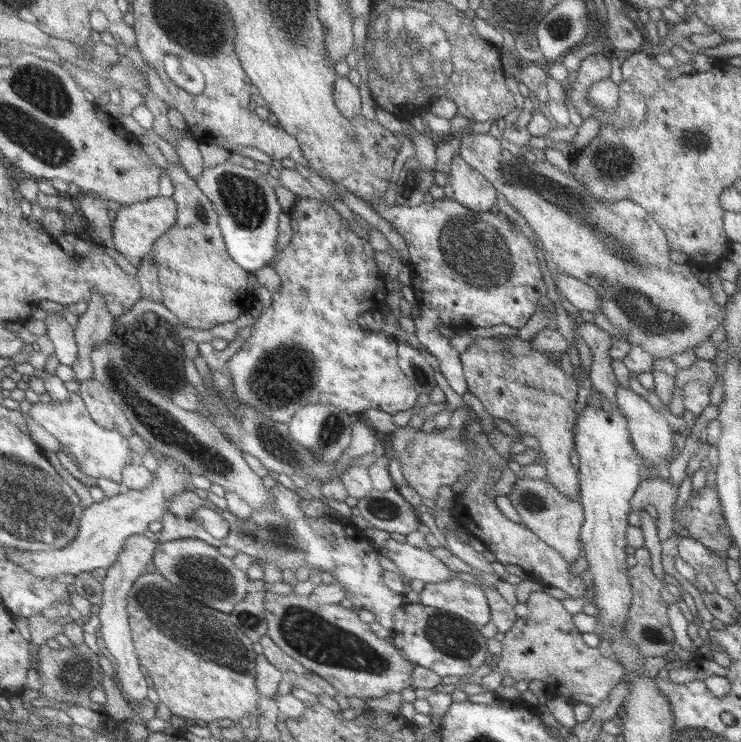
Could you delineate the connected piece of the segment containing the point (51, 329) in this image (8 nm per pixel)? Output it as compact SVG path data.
M50 313L44 321L49 338L55 345L55 356L59 362L68 366L76 365L80 359L80 346L76 341L76 327L60 314Z

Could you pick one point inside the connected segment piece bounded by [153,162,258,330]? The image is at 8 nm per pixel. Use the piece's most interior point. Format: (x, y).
(203, 285)

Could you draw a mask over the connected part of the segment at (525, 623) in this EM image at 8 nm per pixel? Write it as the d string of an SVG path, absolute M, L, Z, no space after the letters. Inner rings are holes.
M532 592L526 599L525 604L529 613L526 617L520 617L507 630L502 643L502 652L496 656L493 666L498 667L496 672L502 677L512 677L515 681L533 680L542 681L547 685L556 686L563 692L560 696L573 707L576 704L584 703L591 707L599 706L607 696L611 694L614 686L617 686L625 676L624 666L621 666L614 659L605 658L597 648L589 648L582 640L582 633L575 627L572 615L564 608L561 598L556 599L550 594L542 592Z

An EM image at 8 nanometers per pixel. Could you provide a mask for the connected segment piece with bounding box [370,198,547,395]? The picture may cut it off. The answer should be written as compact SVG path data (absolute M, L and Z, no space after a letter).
M380 198L375 199L370 206L406 241L408 266L411 269L410 286L417 300L413 318L417 340L436 357L438 370L442 372L450 388L462 395L468 391L468 384L464 378L460 353L457 347L453 347L451 340L440 333L438 326L481 330L506 324L524 333L524 325L540 310L540 298L547 297L540 260L536 257L537 248L506 215L490 211L476 213L453 199L435 199L432 204L426 202L419 206L386 206L384 198Z

